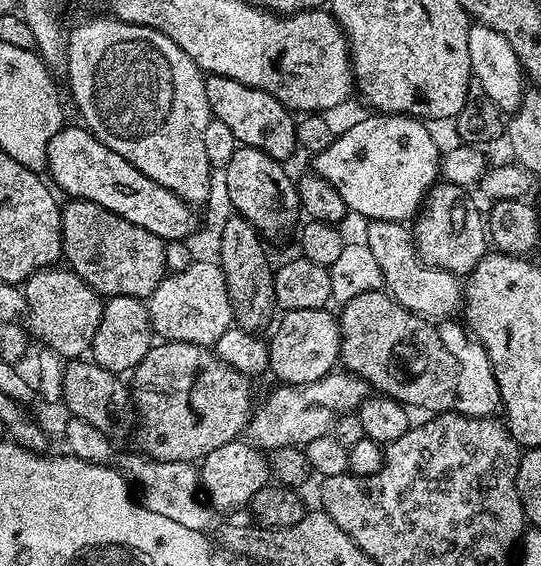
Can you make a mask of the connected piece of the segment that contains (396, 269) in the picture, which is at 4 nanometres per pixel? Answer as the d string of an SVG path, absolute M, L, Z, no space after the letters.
M371 220L364 225L363 241L375 256L382 271L384 287L407 310L426 318L449 318L463 304L463 284L451 272L427 266L417 257L412 231L396 220Z

